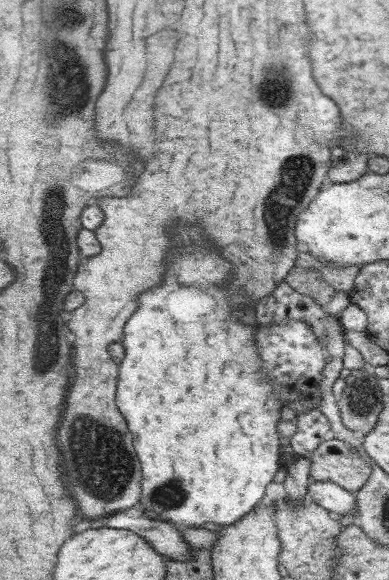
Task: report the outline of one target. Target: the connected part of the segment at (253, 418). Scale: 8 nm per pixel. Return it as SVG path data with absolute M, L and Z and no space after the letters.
M179 226L179 228L175 228L175 250L179 250L179 254L175 254L175 258L171 258L171 262L167 262L167 282L163 282L163 286L155 286L155 290L149 290L147 294L143 294L143 306L139 306L139 310L133 314L131 322L127 322L127 338L125 338L125 342L123 342L123 346L125 346L125 350L127 350L127 358L119 365L121 366L118 384L119 410L123 410L127 422L131 424L131 432L135 434L135 440L137 440L137 442L135 442L135 448L137 448L137 452L139 452L139 460L143 462L143 474L145 474L145 478L143 478L143 498L141 498L143 508L147 508L147 510L159 514L161 518L167 518L167 522L171 522L171 524L175 524L175 526L179 526L179 524L185 524L185 526L190 526L190 528L208 528L208 526L214 526L214 529L216 529L221 526L233 525L235 522L240 521L245 514L249 513L249 510L261 500L261 496L263 496L263 492L265 492L265 486L271 482L273 474L279 470L280 436L277 436L277 428L275 428L275 426L277 426L277 422L279 422L281 401L278 395L278 384L277 389L271 388L271 382L269 382L267 378L263 378L263 372L259 372L259 370L261 370L261 368L259 368L261 362L259 362L259 356L257 356L255 342L253 342L255 331L253 328L255 328L255 326L225 326L225 320L227 320L227 318L233 314L233 310L235 310L235 306L227 304L227 292L225 292L225 288L223 288L225 282L227 282L227 278L231 276L231 272L229 272L229 270L231 270L231 264L229 264L227 260L223 260L223 258L219 256L217 250L209 250L209 242L207 242L207 238L201 234L201 228L199 228L199 226Z

